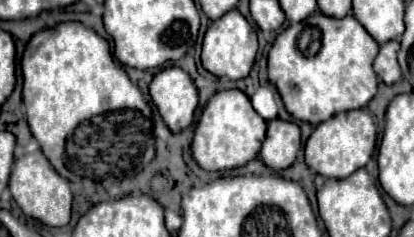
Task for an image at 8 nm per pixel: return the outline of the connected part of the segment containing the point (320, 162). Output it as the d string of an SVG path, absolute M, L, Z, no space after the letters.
M355 109L337 113L329 121L323 121L315 127L305 145L305 163L311 171L327 177L327 179L345 179L353 171L367 165L375 149L375 123L367 109Z

